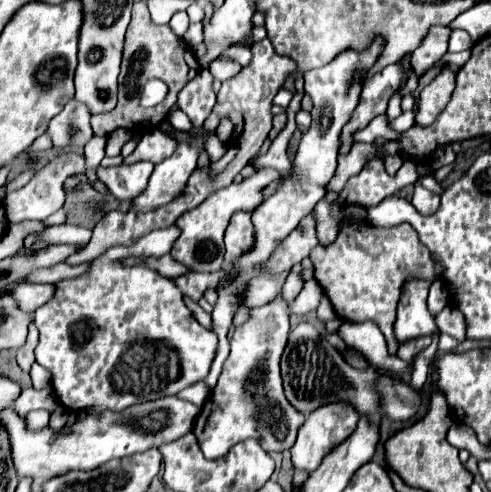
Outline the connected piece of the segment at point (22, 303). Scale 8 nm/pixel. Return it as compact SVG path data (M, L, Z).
M21 284L21 288L15 288L13 292L17 308L23 312L37 310L49 296L53 296L53 284Z

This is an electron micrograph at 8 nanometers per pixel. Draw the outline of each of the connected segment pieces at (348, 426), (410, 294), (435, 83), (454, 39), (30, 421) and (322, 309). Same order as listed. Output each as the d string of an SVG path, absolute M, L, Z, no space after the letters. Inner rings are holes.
M331 402L331 404L323 404L317 410L313 410L305 418L303 426L299 428L297 442L291 448L295 470L307 470L307 472L317 470L317 466L321 464L321 458L327 456L331 448L341 444L341 440L349 438L349 432L353 432L353 428L357 426L357 420L359 420L357 410L347 402Z
M421 278L405 280L403 294L397 308L397 322L395 322L395 336L399 342L439 334L439 328L433 316L427 310L427 292L431 282Z
M445 64L445 68L421 90L419 94L419 108L415 114L415 122L421 126L429 126L449 102L449 96L455 88L455 74L459 66Z
M454 30L450 36L448 49L463 49L471 48L473 40L465 30Z
M33 410L25 416L27 430L41 430L49 424L49 412L47 410Z
M323 294L320 304L316 311L317 317L322 322L333 320L336 317L333 306L329 300L327 300L327 296Z

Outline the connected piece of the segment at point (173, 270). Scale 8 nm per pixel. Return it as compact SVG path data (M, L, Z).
M169 254L161 256L159 260L145 260L145 264L149 264L151 268L157 268L167 278L179 278L179 276L185 276L189 272L189 268L185 264L173 260Z

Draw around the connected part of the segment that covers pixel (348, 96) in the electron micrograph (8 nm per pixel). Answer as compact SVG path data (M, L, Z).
M377 36L373 40L373 44L369 46L369 50L365 50L365 52L355 52L355 50L341 52L329 64L325 64L323 68L315 68L315 70L311 70L311 72L307 72L303 76L305 78L305 84L303 84L305 94L309 94L311 100L313 100L313 110L311 110L313 122L311 122L311 128L307 130L307 134L299 142L299 150L297 150L297 156L293 160L291 172L285 174L285 178L281 180L277 190L259 208L255 208L255 212L253 212L255 248L251 248L247 252L247 256L241 256L241 260L235 260L235 268L239 270L237 280L229 288L219 290L219 300L217 300L217 304L213 308L213 314L211 314L211 320L213 320L211 330L217 334L219 344L217 344L217 356L213 358L209 376L205 378L205 384L209 388L213 388L213 384L217 384L217 376L221 372L221 366L223 366L223 362L227 360L230 353L227 332L231 328L233 312L239 308L239 304L237 304L237 286L241 288L241 284L247 284L253 276L259 274L255 270L255 266L265 262L271 256L271 252L279 246L279 242L283 238L287 238L289 232L293 228L297 228L301 218L309 216L311 210L315 208L315 204L325 196L325 192L327 192L325 188L327 188L327 184L333 178L335 168L337 168L337 156L339 156L339 148L341 148L341 130L349 122L351 112L355 110L355 106L359 102L362 90L361 80L365 76L365 71L377 62L383 48L385 48L385 38Z

